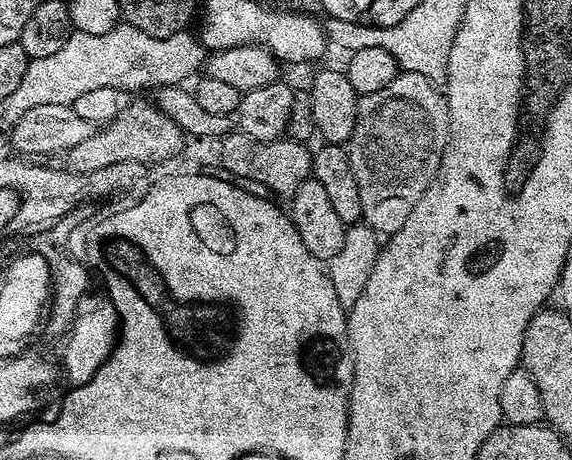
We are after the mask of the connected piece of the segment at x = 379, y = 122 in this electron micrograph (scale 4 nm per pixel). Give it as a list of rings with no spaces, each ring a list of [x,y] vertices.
[[[403,71],[385,89],[359,97],[357,125],[353,125],[351,138],[347,140],[349,165],[353,165],[353,177],[357,177],[357,189],[361,192],[362,222],[383,237],[396,235],[405,225],[405,217],[413,213],[413,205],[429,189],[441,157],[445,153],[447,138],[451,132],[451,118],[444,92],[421,73]]]

